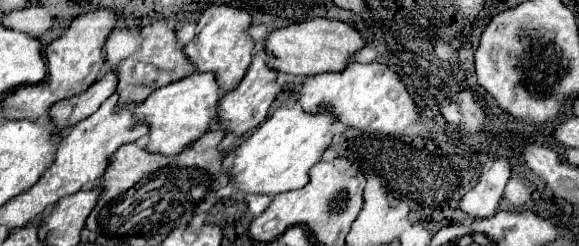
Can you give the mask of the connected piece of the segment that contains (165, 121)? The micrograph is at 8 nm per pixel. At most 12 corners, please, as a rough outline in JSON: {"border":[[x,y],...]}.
{"border":[[210,72],[152,92],[134,108],[146,150],[182,152],[212,128]]}

